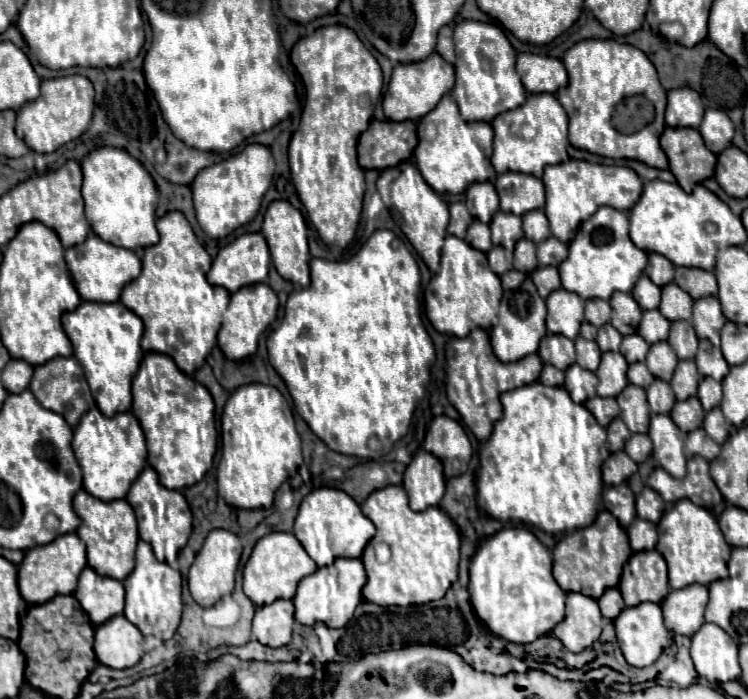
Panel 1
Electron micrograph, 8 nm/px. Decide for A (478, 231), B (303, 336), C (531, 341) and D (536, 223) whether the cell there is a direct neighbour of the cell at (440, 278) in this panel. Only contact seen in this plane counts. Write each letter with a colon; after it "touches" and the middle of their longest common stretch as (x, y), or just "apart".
A: touches (473, 246)
B: touches (422, 302)
C: touches (497, 312)
D: apart

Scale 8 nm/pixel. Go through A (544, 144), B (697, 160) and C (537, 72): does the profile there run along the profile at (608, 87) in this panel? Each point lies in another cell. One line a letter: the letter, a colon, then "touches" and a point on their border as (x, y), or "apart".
A: touches (567, 116)
B: touches (663, 149)
C: touches (567, 75)

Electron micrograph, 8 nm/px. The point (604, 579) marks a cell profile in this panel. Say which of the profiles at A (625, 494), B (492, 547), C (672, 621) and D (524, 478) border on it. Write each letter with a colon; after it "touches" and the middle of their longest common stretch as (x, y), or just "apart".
A: touches (614, 517)
B: touches (553, 575)
C: apart
D: touches (583, 526)

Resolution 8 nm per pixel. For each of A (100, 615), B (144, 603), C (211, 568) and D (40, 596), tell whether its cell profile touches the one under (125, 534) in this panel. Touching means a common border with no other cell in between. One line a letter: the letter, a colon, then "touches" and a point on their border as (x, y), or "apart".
A: touches (103, 575)
B: touches (134, 561)
C: apart
D: touches (84, 546)

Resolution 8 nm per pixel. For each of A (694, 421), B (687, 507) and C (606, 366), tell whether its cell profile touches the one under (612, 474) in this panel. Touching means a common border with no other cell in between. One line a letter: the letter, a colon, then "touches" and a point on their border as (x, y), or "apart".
A: apart
B: apart
C: apart

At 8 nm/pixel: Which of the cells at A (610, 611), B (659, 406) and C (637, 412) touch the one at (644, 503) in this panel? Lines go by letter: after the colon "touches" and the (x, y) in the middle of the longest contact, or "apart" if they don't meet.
A: apart
B: apart
C: apart

